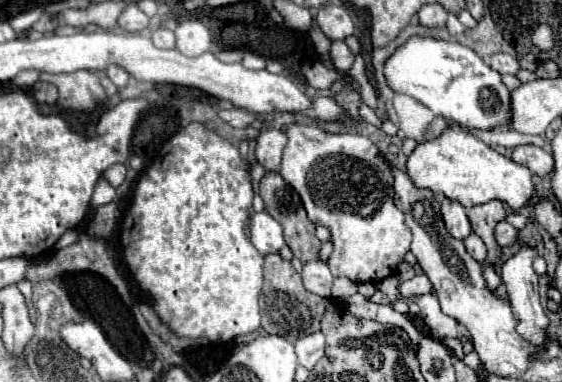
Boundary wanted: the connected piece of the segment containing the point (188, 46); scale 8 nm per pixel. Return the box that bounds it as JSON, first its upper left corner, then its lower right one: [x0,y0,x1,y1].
[160,18,212,56]

